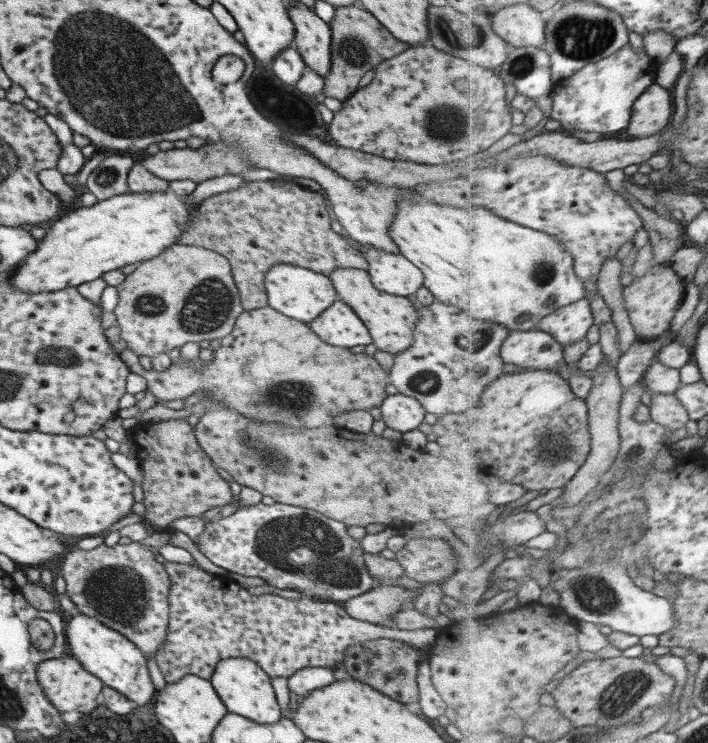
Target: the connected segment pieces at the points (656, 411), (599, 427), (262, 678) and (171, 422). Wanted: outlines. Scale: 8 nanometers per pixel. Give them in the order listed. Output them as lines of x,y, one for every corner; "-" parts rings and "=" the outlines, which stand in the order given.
654,393
651,399
648,412
651,414
652,421
673,430
683,428
689,422
689,414
685,406
679,402
679,398
674,393
=
603,359
603,362
595,370
595,376
592,377
592,380
593,389
585,399
590,414
590,426
588,429
592,436
592,449
585,461
585,466
577,471
577,476
572,479
572,482
569,482
569,486
564,488
564,492
553,503
553,506
575,506
587,498
587,496
591,495
591,492
600,485
601,478
612,468
616,462
616,458
620,454
622,445
620,418
624,389
621,386
621,382
619,382
617,370
609,366
607,359
=
237,657
217,662
208,681
225,705
227,713
238,714
256,723
273,724
281,716
270,679
256,662
=
168,419
157,423
135,423
129,429
129,436
135,445
136,456
139,461
143,480
140,486
143,493
142,504
145,507
146,522
158,526
160,530
173,531
172,524
176,519
199,517
203,512
215,506
225,506
232,500
228,483
215,472
210,458
197,446
194,430
185,419

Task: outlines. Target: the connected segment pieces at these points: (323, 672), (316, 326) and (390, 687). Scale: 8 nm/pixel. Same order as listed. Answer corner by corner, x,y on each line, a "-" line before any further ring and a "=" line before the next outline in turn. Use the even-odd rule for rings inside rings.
306,666
290,674
286,681
288,689
294,692
298,699
301,699
312,690
327,686
335,679
330,667
=
339,300
332,302
307,325
322,342
330,346
350,349
371,343
368,330
360,318
=
377,638
348,646
341,663
347,674
356,681
367,683
385,696
405,705
418,701
416,685
418,660
418,652
409,643
389,638

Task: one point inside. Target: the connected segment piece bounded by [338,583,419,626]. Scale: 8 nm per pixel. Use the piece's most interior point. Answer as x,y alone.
377,606

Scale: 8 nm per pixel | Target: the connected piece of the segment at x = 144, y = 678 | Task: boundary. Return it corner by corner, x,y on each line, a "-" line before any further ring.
79,613
71,614
71,619
64,626
67,653
89,674
139,706
153,700
156,690
145,667
146,658
132,642
94,618

